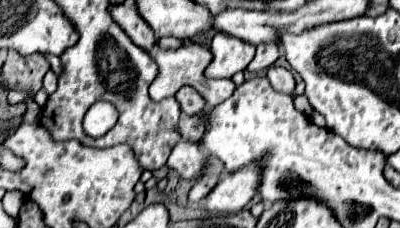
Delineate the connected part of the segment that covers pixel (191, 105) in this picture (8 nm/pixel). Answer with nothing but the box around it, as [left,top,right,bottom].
[176,86,206,114]

